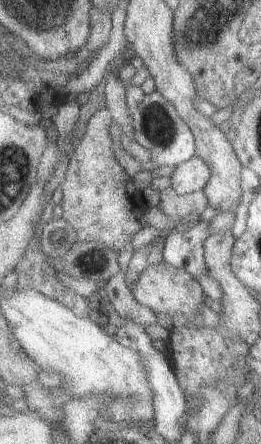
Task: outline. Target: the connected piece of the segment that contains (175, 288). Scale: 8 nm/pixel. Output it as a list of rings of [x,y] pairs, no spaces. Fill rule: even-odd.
[[[162,261],[152,264],[143,272],[140,279],[132,286],[136,299],[146,307],[151,307],[158,313],[167,313],[170,316],[184,314],[191,322],[200,322],[201,306],[205,305],[205,290],[203,284],[195,278],[188,270],[170,265]]]

